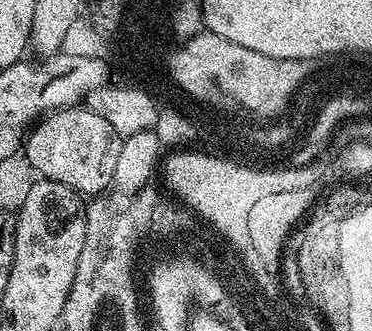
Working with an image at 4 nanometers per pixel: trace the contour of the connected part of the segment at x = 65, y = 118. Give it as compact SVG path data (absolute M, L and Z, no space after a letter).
M81 105L68 106L45 115L27 133L24 157L42 178L71 186L83 196L97 196L111 189L123 139L103 116Z

